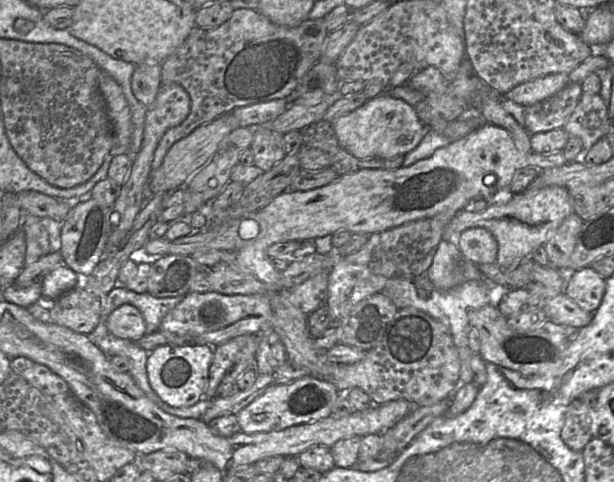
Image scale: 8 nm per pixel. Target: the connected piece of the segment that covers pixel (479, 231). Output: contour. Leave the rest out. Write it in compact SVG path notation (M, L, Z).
M482 227L470 228L460 233L455 239L463 259L476 265L496 262L497 241L487 229Z

